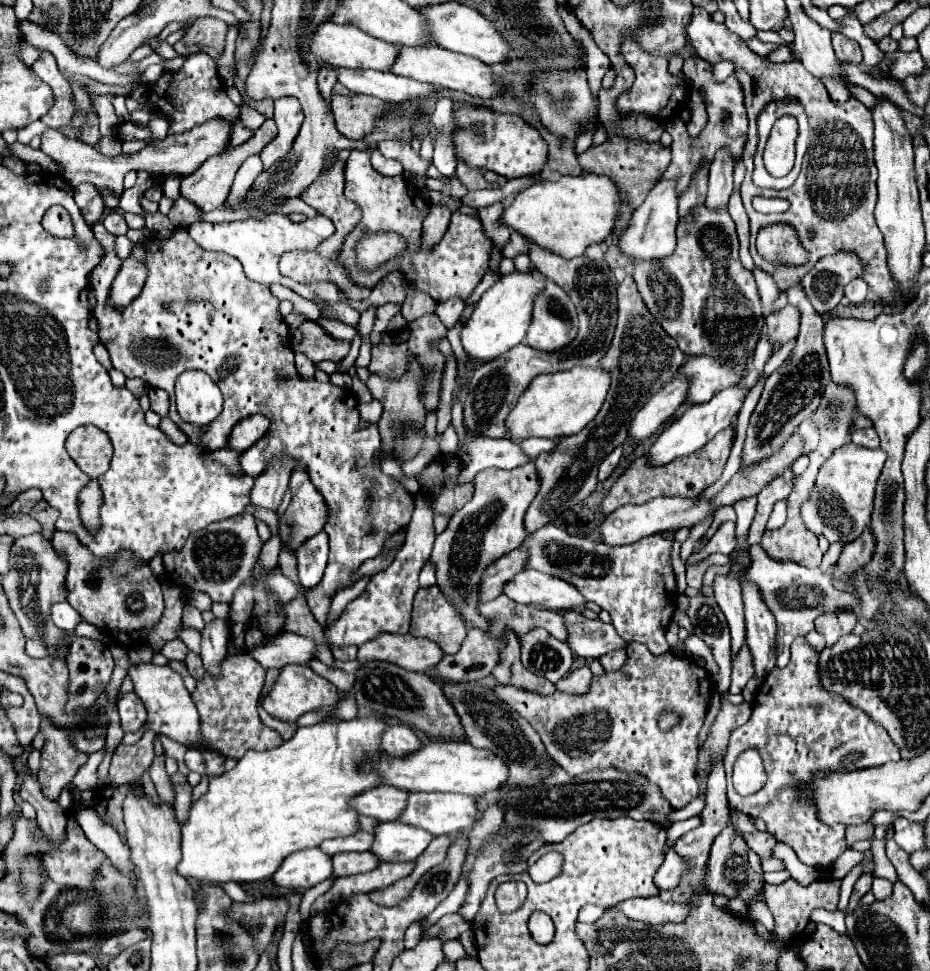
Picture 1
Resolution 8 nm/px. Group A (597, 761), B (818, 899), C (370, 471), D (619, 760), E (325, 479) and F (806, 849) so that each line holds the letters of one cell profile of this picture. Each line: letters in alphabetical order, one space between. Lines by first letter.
A D
B
C E
F

